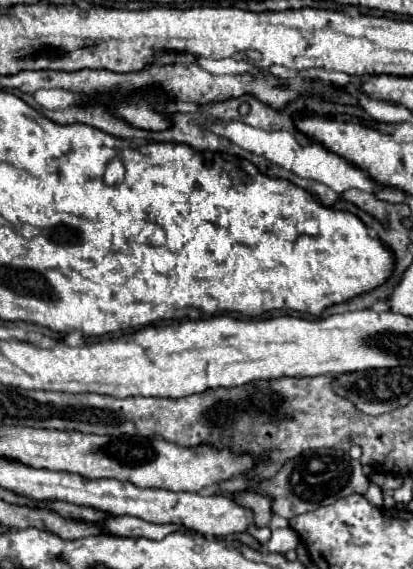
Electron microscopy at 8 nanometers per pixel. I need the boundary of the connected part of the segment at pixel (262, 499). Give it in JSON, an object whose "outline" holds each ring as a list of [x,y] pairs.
{"outline":[[[243,491],[243,493],[231,493],[231,499],[253,511],[255,527],[267,527],[269,525],[271,517],[273,517],[273,511],[271,511],[273,499],[269,495],[261,495],[257,491]]]}

